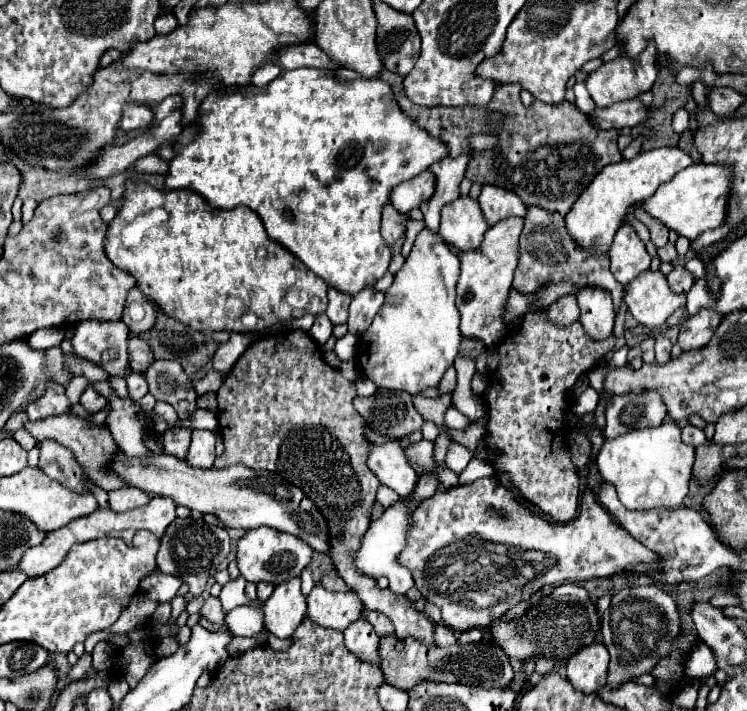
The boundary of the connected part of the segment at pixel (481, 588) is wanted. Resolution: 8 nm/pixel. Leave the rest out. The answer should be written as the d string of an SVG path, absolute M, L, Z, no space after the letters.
M481 478L473 484L435 492L431 498L423 500L413 514L413 526L399 556L401 564L411 570L415 588L441 610L445 624L459 632L469 628L487 628L493 620L501 618L521 600L529 600L547 584L611 576L637 562L649 564L653 558L655 554L651 550L631 538L629 532L609 516L591 490L585 490L583 494L579 518L567 524L553 524L545 522L545 518L533 512L527 504L519 504L515 494L501 486L497 478Z

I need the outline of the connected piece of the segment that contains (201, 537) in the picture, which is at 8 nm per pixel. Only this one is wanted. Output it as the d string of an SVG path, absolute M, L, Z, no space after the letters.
M177 518L171 522L171 526L161 538L161 548L157 554L157 568L161 572L179 576L189 586L189 592L193 596L199 596L211 572L217 572L217 568L227 558L227 554L229 554L229 534L225 528L205 524L205 522L195 522L193 518L183 518L183 520Z

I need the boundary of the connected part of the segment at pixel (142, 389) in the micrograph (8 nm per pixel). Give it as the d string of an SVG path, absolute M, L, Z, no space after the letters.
M133 372L133 374L129 374L125 378L125 382L127 382L127 392L129 392L131 400L139 402L147 394L147 382L145 382L145 378L141 374Z

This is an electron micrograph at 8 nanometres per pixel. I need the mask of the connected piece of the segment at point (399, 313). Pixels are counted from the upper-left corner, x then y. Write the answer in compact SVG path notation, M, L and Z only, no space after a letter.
M421 230L411 254L407 256L401 270L395 274L393 284L385 290L383 308L377 312L371 328L359 338L357 360L367 378L387 390L405 390L419 394L425 388L435 388L441 376L459 352L459 312L455 308L455 284L459 278L459 258L441 236L433 236L429 230Z

